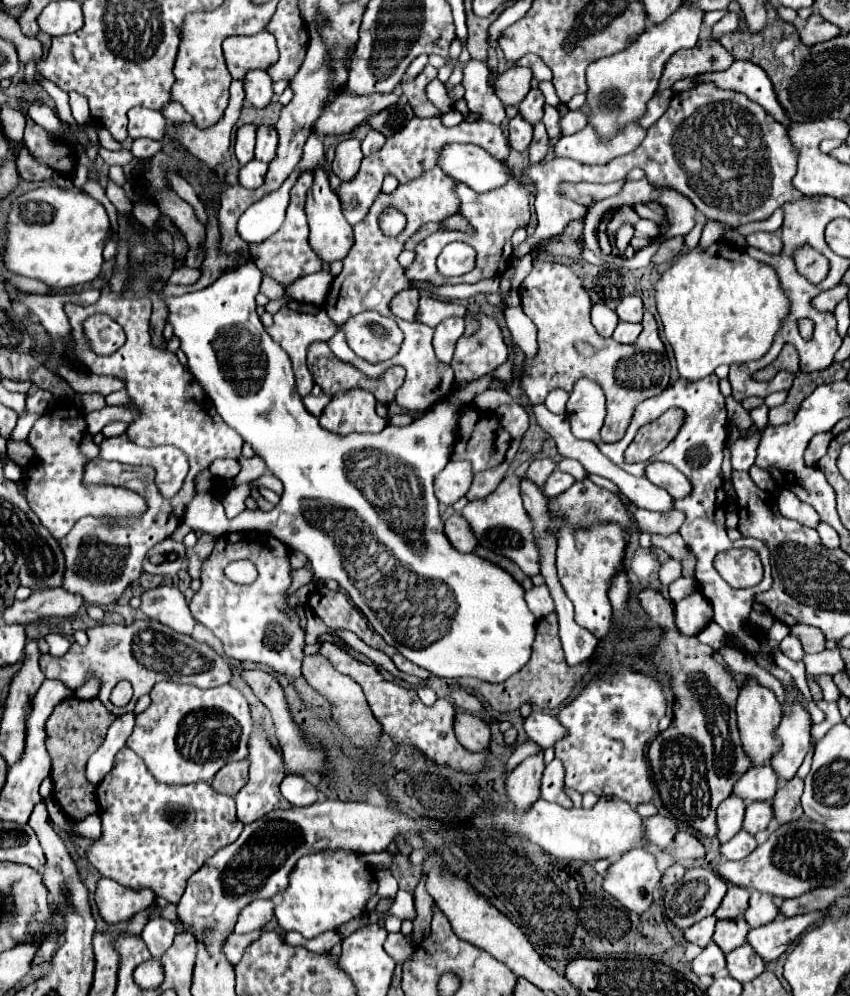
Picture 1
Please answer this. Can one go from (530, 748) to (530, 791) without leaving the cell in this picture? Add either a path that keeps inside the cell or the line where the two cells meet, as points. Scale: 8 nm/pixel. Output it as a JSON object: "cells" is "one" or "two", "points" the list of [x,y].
{"cells":"two","points":[[507,773],[510,773],[512,770],[514,770],[514,768],[521,761],[524,761],[526,758],[539,754],[541,751],[543,751]]}

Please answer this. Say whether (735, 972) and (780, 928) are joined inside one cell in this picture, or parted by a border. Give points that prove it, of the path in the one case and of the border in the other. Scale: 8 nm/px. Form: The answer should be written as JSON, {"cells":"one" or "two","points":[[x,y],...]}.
{"cells":"two","points":[[747,943],[749,945],[752,945],[752,948],[762,957],[762,960],[764,960],[764,962],[769,965]]}

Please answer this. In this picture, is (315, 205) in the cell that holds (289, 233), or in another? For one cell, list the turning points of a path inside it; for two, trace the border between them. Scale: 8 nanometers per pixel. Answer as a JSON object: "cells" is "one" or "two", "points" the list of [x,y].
{"cells":"two","points":[[313,173],[313,186],[308,192],[305,205],[310,231],[309,244],[311,250],[321,258],[325,266]]}

